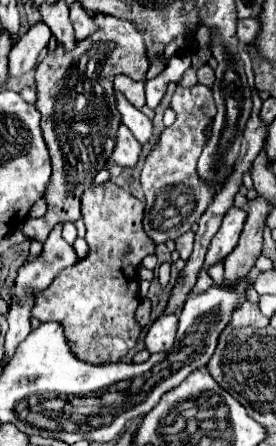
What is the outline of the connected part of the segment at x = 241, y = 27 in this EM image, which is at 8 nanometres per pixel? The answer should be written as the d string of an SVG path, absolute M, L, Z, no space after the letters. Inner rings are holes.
M244 18L238 20L236 26L236 36L242 44L250 44L252 40L256 40L256 36L260 34L260 18Z

